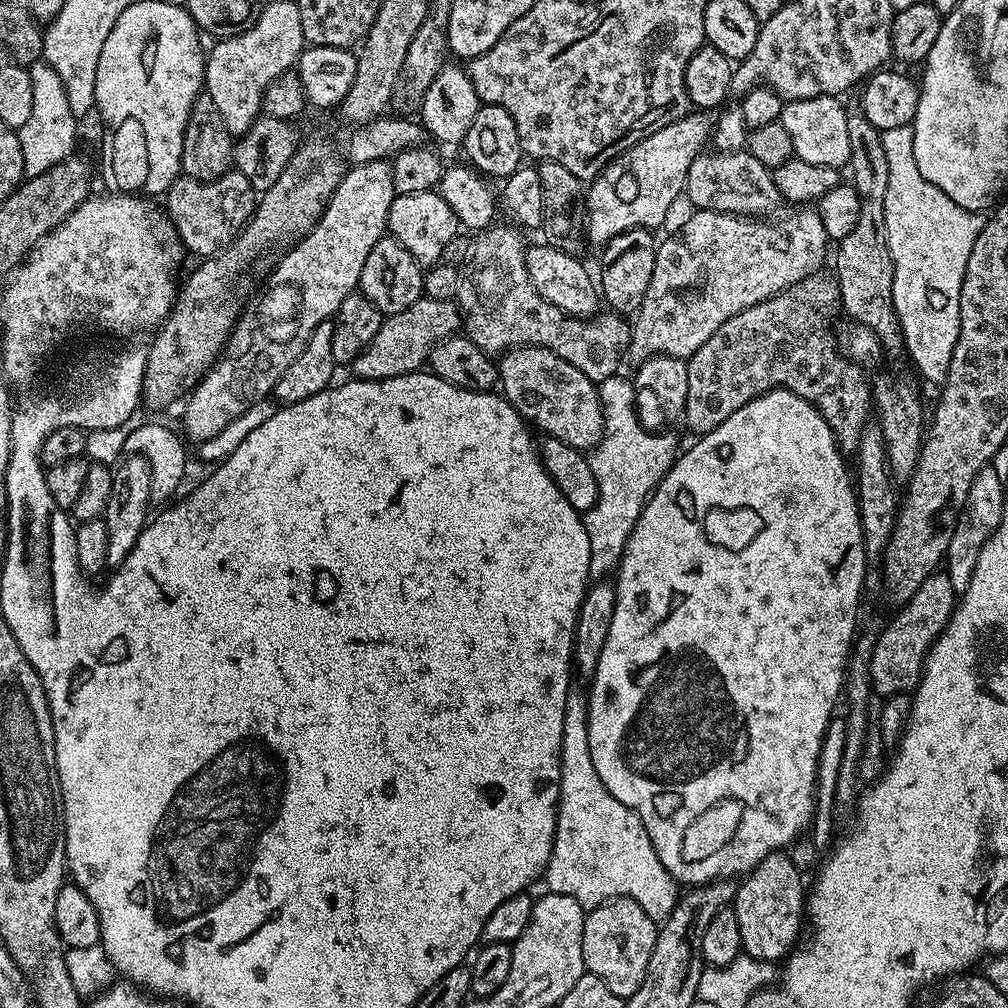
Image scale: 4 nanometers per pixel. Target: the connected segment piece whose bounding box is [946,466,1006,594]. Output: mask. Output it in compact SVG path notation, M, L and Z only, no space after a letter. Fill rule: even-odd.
M985 466L974 476L974 482L970 482L970 494L966 494L966 506L958 518L958 526L954 526L954 538L950 538L946 557L950 586L954 586L958 594L964 592L966 586L970 586L970 578L974 574L978 554L982 554L982 546L986 546L986 542L1002 522L1002 514L1006 510L1004 488L1006 488L1005 481L998 478L998 474L991 466Z

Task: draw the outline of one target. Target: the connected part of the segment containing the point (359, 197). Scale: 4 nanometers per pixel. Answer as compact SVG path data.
M387 159L372 160L369 164L352 164L345 171L342 182L334 190L330 202L324 208L320 221L310 230L308 236L283 253L276 264L264 293L256 300L253 308L245 307L240 314L219 359L208 369L199 384L187 397L188 405L184 408L183 435L194 442L201 442L218 434L238 418L239 415L258 401L272 396L272 388L290 370L290 362L302 354L306 342L323 320L332 320L342 298L357 291L360 286L362 266L366 266L366 254L385 235L388 227L388 207L396 197L392 181L392 165Z

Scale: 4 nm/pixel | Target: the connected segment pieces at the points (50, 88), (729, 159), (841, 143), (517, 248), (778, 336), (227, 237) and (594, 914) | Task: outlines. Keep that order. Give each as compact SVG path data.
M39 60L30 64L27 69L33 89L33 109L30 110L25 125L18 128L16 133L19 145L22 146L25 177L37 177L73 155L78 119L70 111L70 102L67 101L62 80L50 65Z
M746 150L739 152L705 151L694 158L684 183L686 200L696 210L705 212L729 212L735 216L768 218L782 204L778 186L772 181L772 169L762 166Z
M819 96L790 100L783 105L778 123L786 126L786 134L790 134L790 142L794 142L795 159L839 169L851 161L848 112L840 102L835 96Z
M497 223L491 228L485 228L475 233L470 244L470 259L463 265L460 274L460 289L456 291L454 300L462 313L462 328L469 340L489 354L503 354L509 348L518 348L533 344L539 348L549 348L558 358L566 358L570 366L578 366L586 378L602 381L621 371L620 359L625 359L628 351L630 324L623 315L611 310L597 314L591 318L568 316L558 306L546 302L538 290L528 281L526 264L524 262L525 241L520 241L521 233L515 227Z
M824 275L808 276L797 284L791 284L777 296L734 314L734 318L722 322L722 326L718 326L718 330L706 338L704 345L688 357L690 386L682 420L688 423L690 431L703 434L714 430L726 422L734 410L742 410L742 406L746 406L746 402L755 396L761 396L772 388L785 388L798 394L798 398L806 398L806 402L810 402L818 414L826 418L841 453L855 453L860 444L860 436L869 423L868 410L870 414L874 404L872 389L870 380L864 377L865 369L855 360L849 360L841 349L839 352L824 329L824 319L831 314L832 307L837 307L840 299L839 285L831 275Z
M229 170L211 181L181 175L168 187L163 200L166 215L179 234L180 243L196 258L207 258L227 248L240 235L256 210L258 194L250 186L246 174Z
M620 896L617 900L599 904L585 915L582 926L582 958L585 969L591 975L602 978L602 982L606 982L606 986L610 986L614 994L625 998L632 996L646 978L646 966L650 966L650 954L654 954L657 931L657 921L652 920L650 914L646 914L646 910L642 910L642 906L638 906L638 902L634 902L629 896Z

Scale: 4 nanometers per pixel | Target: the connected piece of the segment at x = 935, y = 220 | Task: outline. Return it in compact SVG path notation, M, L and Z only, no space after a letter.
M911 124L906 126L894 126L894 130L886 130L880 133L882 138L882 150L886 150L886 170L888 171L888 181L886 182L886 198L884 199L884 213L886 214L886 230L888 231L888 245L890 246L890 258L894 262L894 290L892 291L892 301L894 310L898 314L900 323L900 333L904 335L904 346L907 359L912 359L912 364L928 380L933 380L936 386L943 385L946 374L950 370L950 358L954 354L954 346L958 342L958 330L960 329L960 291L962 290L962 278L966 274L966 262L970 258L970 250L974 250L974 242L978 234L982 234L985 217L979 212L971 212L958 202L954 202L934 182L926 182L922 178L922 170L918 170L918 162L914 162L914 130Z

